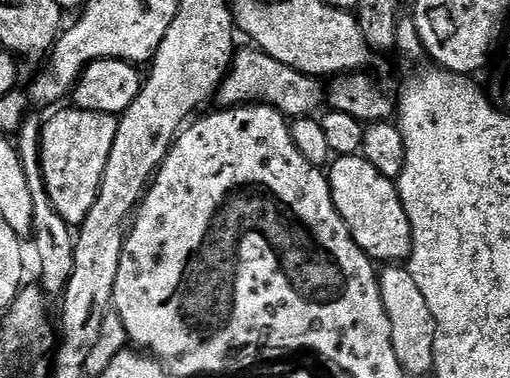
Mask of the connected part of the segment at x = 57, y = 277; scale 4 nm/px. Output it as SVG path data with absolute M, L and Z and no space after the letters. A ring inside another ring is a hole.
M33 116L27 117L16 131L16 145L24 176L28 178L28 189L32 192L32 243L34 242L35 248L38 249L38 266L42 269L40 285L47 295L58 296L66 289L66 281L72 276L75 235L71 226L60 216L60 212L56 212L46 191L42 175L42 127L41 121L37 122Z

